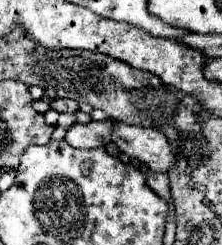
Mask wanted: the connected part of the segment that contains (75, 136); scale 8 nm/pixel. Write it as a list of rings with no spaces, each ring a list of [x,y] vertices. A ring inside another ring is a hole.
[[[114,119],[106,121],[90,121],[88,125],[76,123],[68,129],[66,141],[76,147],[76,149],[96,149],[112,143],[112,129],[114,129]]]

